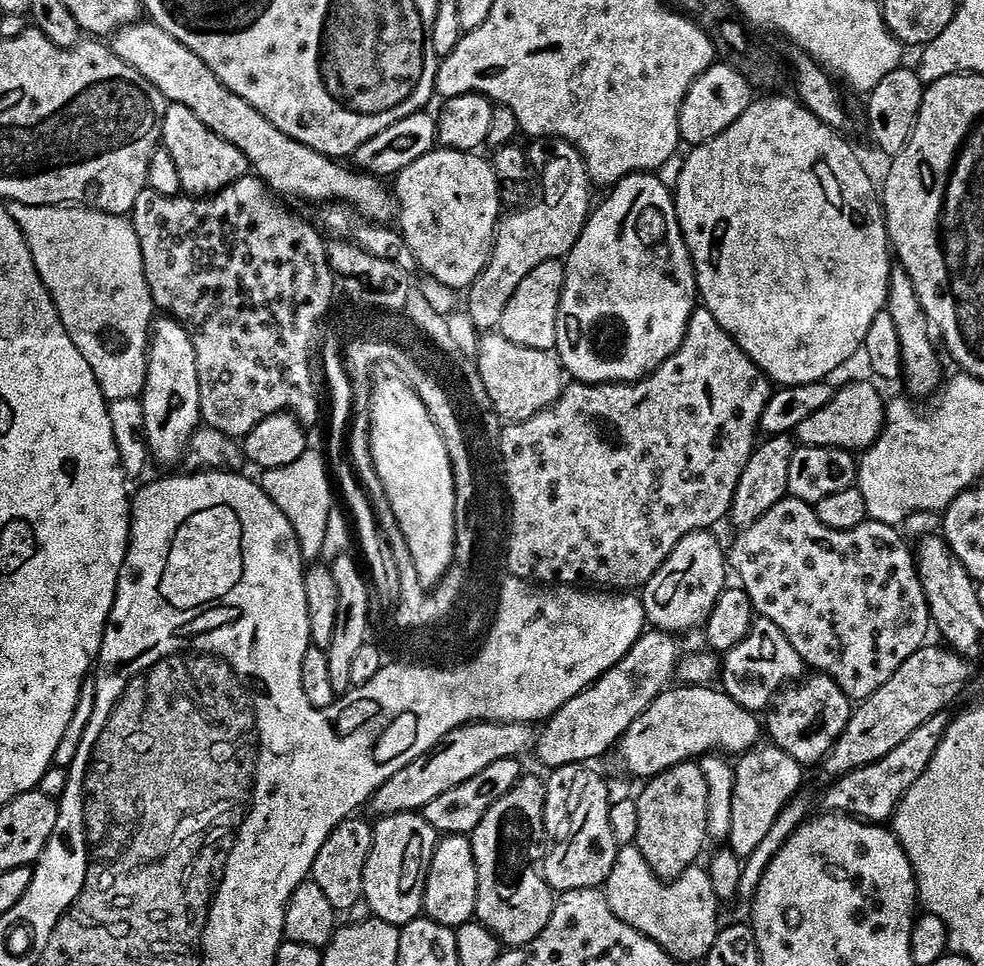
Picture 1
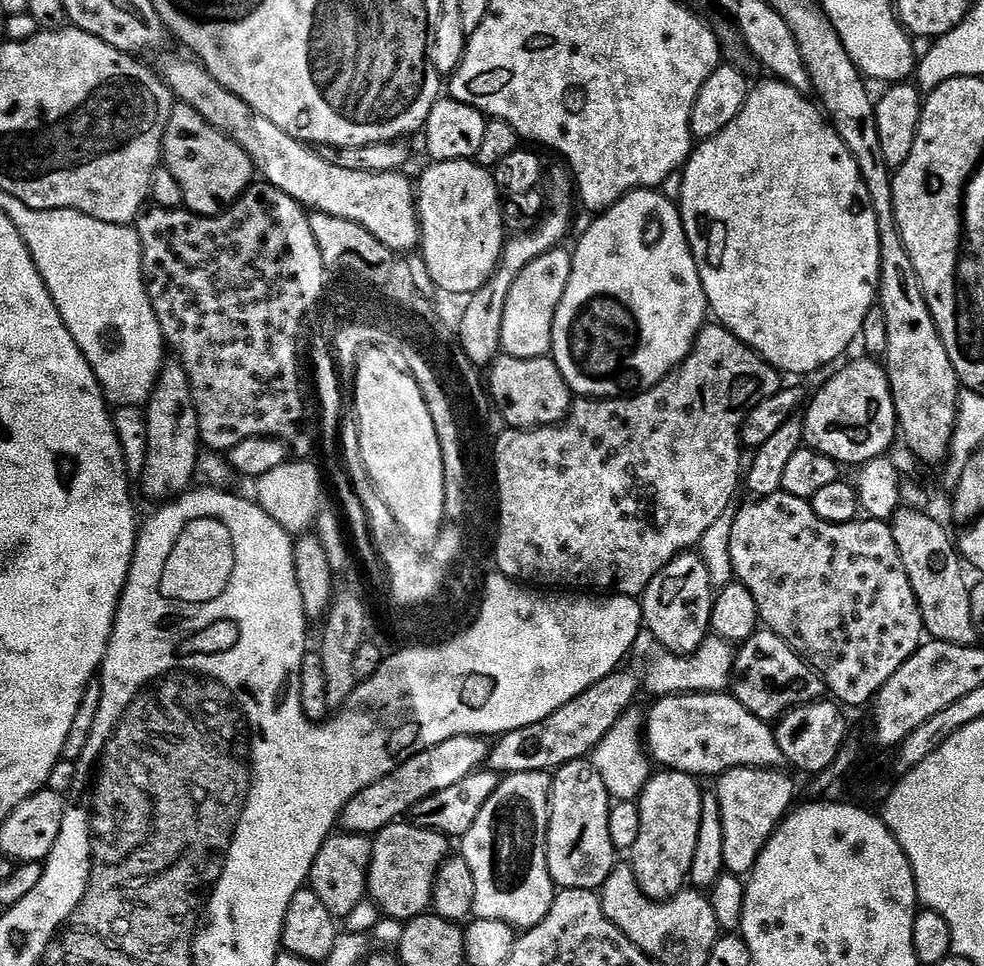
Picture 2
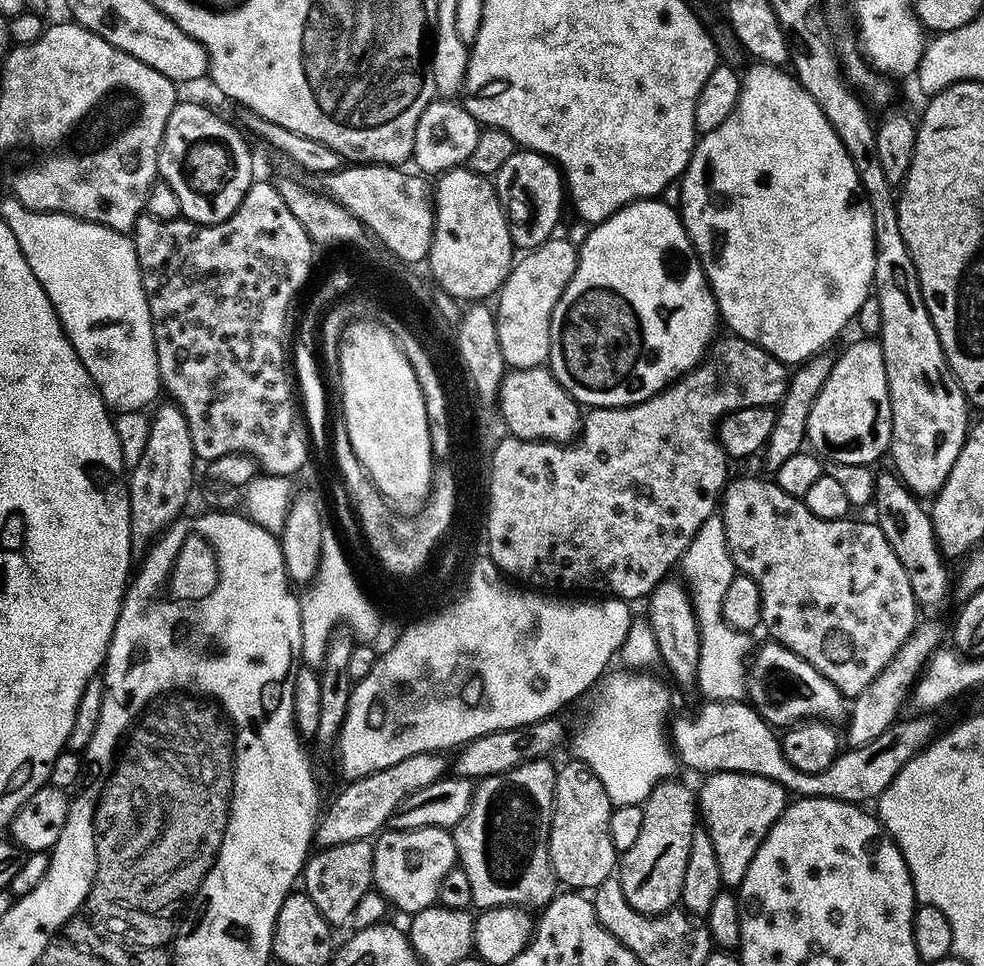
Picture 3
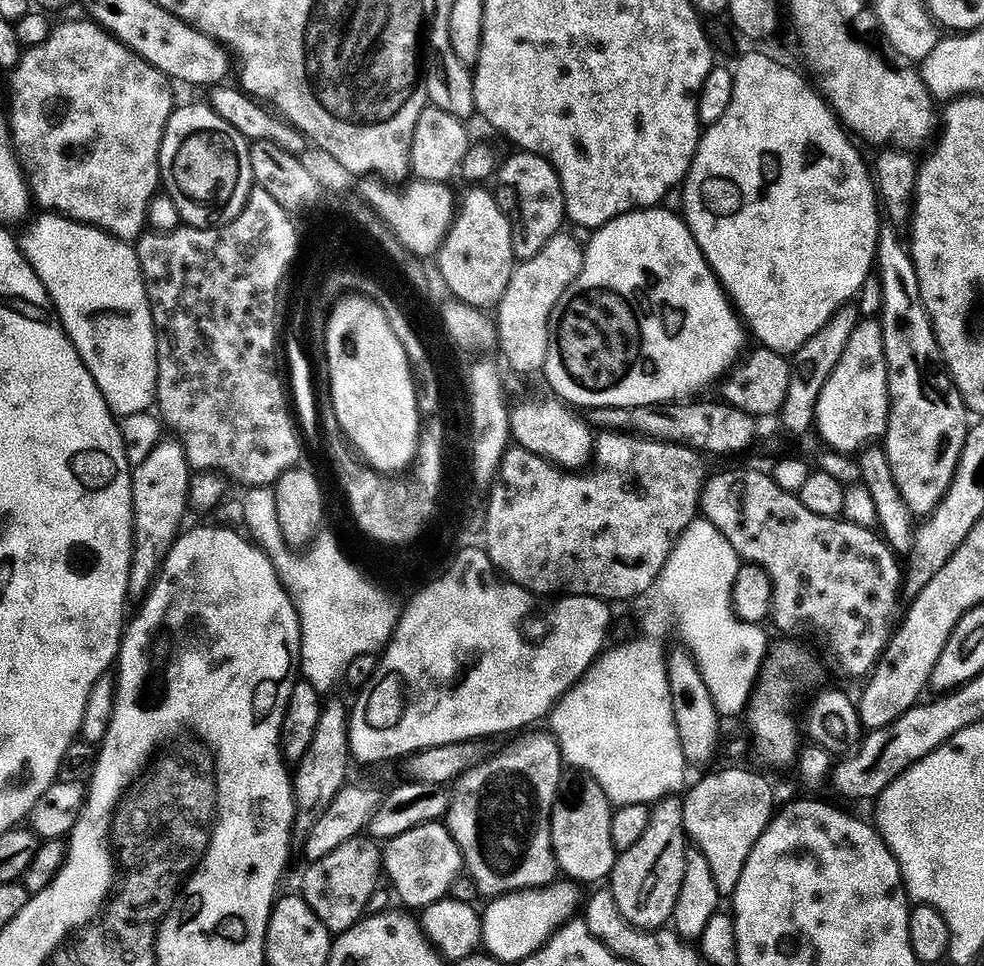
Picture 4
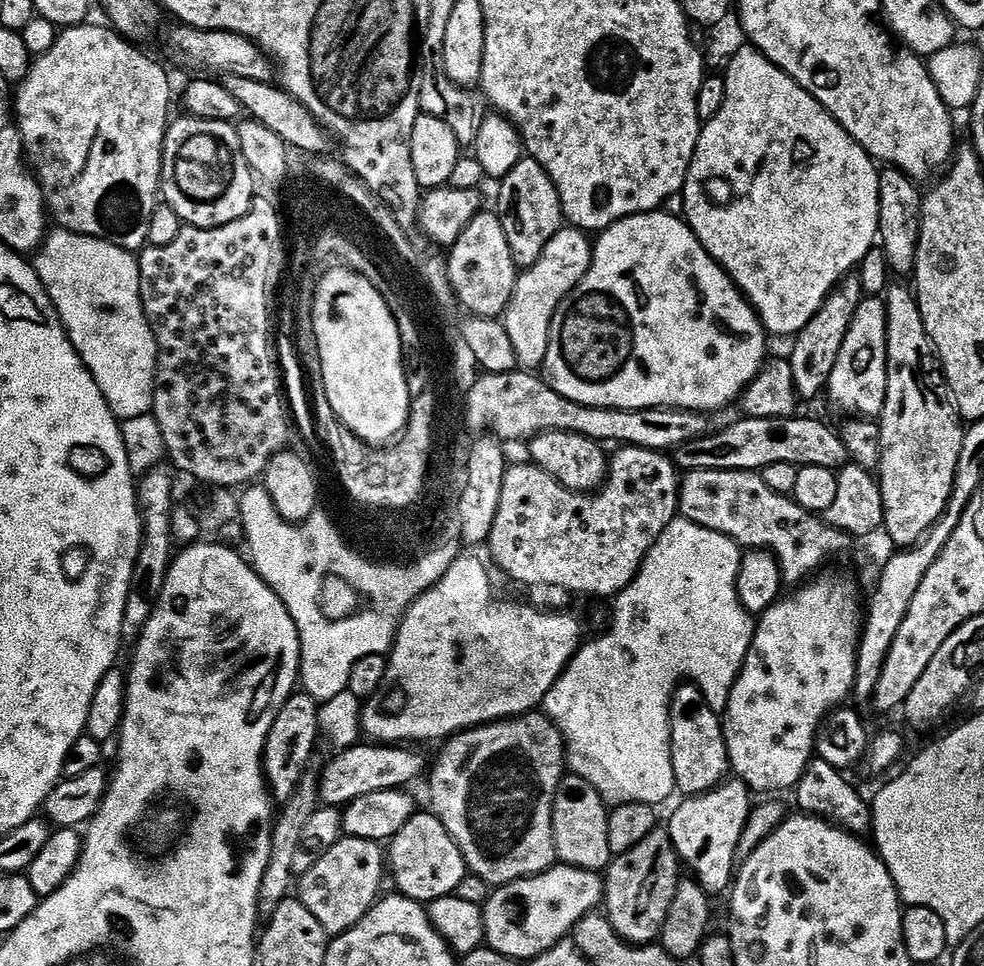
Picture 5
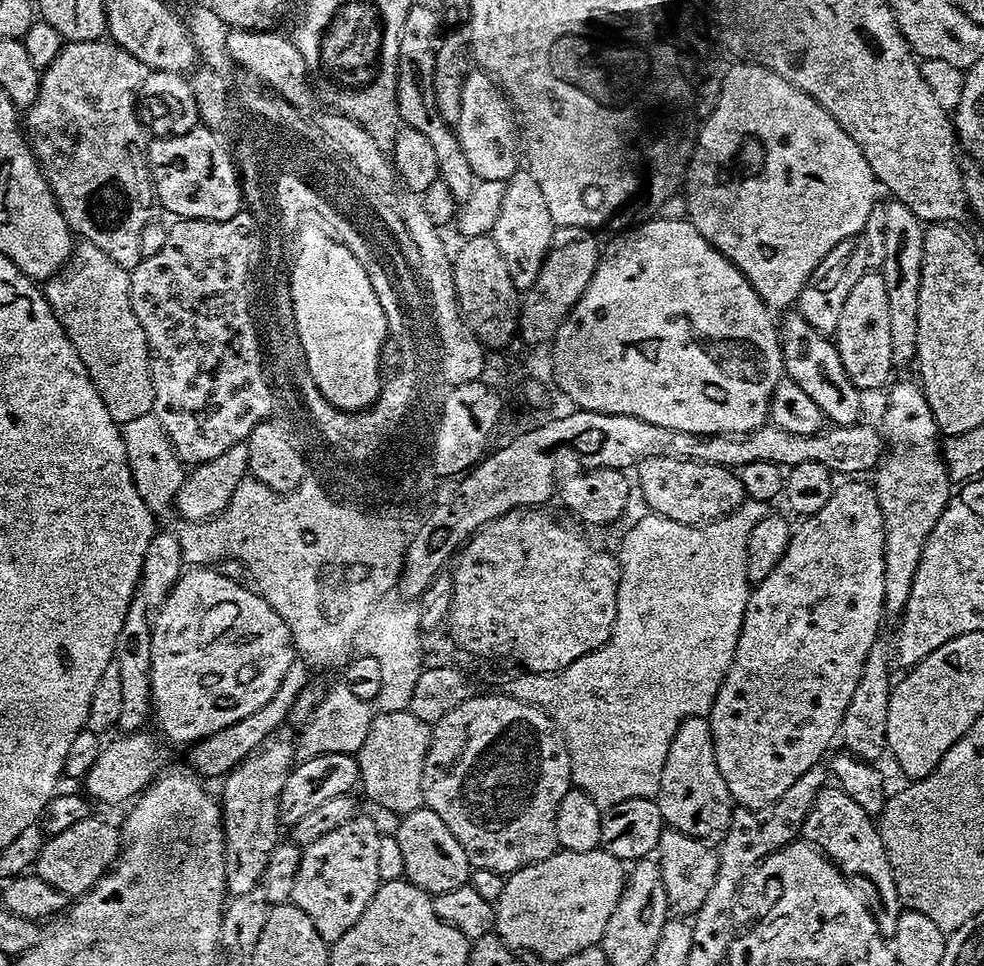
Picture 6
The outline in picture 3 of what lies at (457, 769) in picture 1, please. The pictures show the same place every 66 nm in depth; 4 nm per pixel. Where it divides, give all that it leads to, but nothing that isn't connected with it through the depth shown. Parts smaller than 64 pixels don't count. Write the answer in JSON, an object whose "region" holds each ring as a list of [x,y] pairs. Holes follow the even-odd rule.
{"region":[[[435,752],[418,754],[414,758],[406,758],[406,762],[398,762],[398,766],[390,766],[390,770],[351,781],[344,786],[348,788],[342,789],[340,797],[329,808],[327,805],[326,811],[321,815],[314,832],[315,843],[325,849],[379,837],[389,827],[392,816],[411,795],[434,786],[449,775],[450,764],[444,758]]]}

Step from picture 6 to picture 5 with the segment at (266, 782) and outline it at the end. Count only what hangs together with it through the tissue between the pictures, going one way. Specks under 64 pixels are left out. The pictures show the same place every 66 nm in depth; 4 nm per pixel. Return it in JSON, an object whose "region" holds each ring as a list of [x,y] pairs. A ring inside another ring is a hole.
{"region":[[[291,693],[273,720],[270,734],[265,737],[264,778],[277,803],[290,800],[305,777],[306,766],[321,733],[319,707],[319,703],[308,693]]]}

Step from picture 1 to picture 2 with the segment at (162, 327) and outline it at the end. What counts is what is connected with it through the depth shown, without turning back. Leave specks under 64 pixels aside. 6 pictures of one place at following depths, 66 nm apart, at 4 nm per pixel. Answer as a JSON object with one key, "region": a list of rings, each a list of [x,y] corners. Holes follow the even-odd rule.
{"region":[[[172,362],[161,371],[152,397],[146,405],[148,418],[148,453],[140,488],[155,502],[168,502],[185,495],[193,487],[196,460],[202,453],[198,414],[192,401],[188,376],[179,363]]]}

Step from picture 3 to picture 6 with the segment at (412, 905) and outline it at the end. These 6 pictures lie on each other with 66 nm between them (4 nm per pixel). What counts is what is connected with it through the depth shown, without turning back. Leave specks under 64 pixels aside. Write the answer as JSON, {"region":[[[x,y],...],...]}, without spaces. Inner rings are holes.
{"region":[[[425,806],[417,812],[405,815],[399,822],[398,839],[402,858],[405,859],[404,875],[411,883],[433,897],[453,892],[469,883],[473,869],[470,858],[466,858],[466,850],[462,850],[458,838],[450,834],[446,822],[442,822],[438,814]]]}

